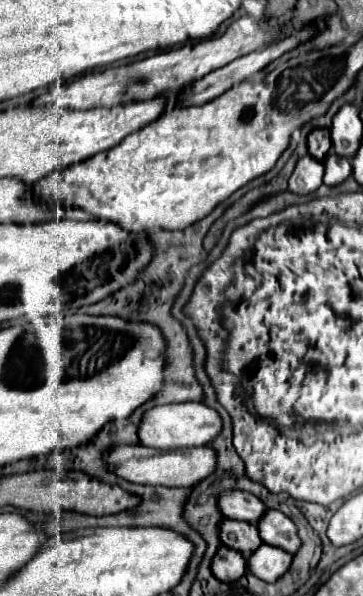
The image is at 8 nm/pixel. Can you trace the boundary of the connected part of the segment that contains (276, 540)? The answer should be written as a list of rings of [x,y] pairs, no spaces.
[[[267,509],[265,515],[261,517],[261,521],[257,523],[257,527],[259,527],[259,535],[261,535],[263,543],[285,549],[291,555],[295,555],[303,545],[297,525],[281,511]]]

